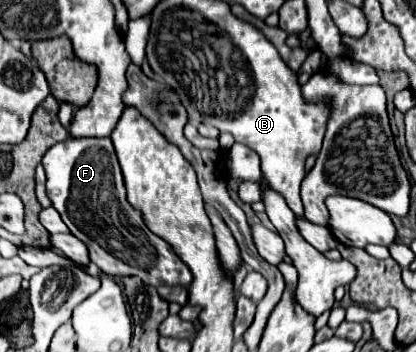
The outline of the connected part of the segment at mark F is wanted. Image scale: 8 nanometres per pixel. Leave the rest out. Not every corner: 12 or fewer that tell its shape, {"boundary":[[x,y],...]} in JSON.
{"boundary":[[68,137],[42,165],[52,207],[112,277],[190,285],[126,201],[110,137]]}

